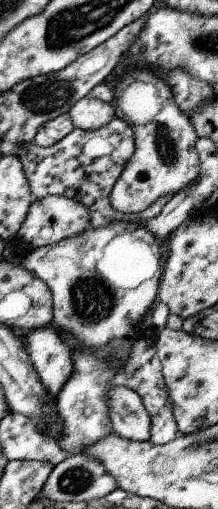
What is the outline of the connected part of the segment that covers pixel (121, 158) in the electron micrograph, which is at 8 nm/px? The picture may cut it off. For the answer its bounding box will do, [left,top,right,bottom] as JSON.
[17,116,133,229]

